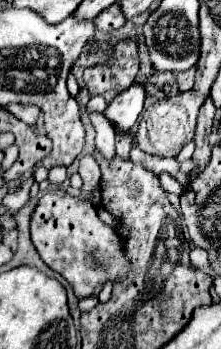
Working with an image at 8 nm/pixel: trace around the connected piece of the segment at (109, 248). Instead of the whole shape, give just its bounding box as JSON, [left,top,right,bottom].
[31,188,127,298]

